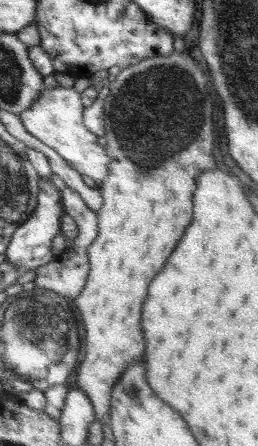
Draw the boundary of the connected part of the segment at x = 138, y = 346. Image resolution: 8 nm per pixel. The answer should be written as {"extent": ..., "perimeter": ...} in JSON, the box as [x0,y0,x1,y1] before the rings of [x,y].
{"extent":[74,50,216,422],"perimeter":[[[172,50],[170,54],[166,56],[160,56],[155,58],[146,58],[136,63],[136,65],[121,68],[121,72],[111,78],[111,84],[105,88],[105,95],[103,97],[104,116],[105,121],[105,134],[106,147],[104,152],[108,157],[108,175],[104,176],[102,184],[98,185],[98,190],[102,195],[102,206],[97,211],[97,236],[87,249],[89,257],[89,273],[81,291],[80,295],[74,299],[75,306],[80,312],[82,326],[81,331],[83,334],[84,347],[86,354],[84,361],[80,361],[80,367],[78,367],[78,375],[76,375],[76,385],[78,388],[88,396],[88,399],[94,406],[94,414],[96,414],[96,420],[98,422],[108,421],[110,411],[110,394],[112,393],[112,386],[116,384],[116,380],[120,378],[120,374],[124,372],[134,359],[140,359],[142,353],[144,353],[144,331],[140,327],[140,319],[142,319],[142,305],[148,297],[148,285],[150,281],[154,279],[154,275],[164,267],[166,259],[170,257],[170,253],[174,251],[174,247],[178,245],[178,241],[182,239],[186,227],[193,221],[192,211],[192,195],[194,195],[194,189],[196,189],[196,177],[208,169],[214,169],[216,167],[216,161],[214,155],[210,153],[214,149],[214,121],[212,121],[212,101],[208,99],[208,95],[204,93],[206,89],[206,83],[208,79],[206,75],[200,71],[198,63],[186,55],[186,53],[178,53],[176,50]]]}

